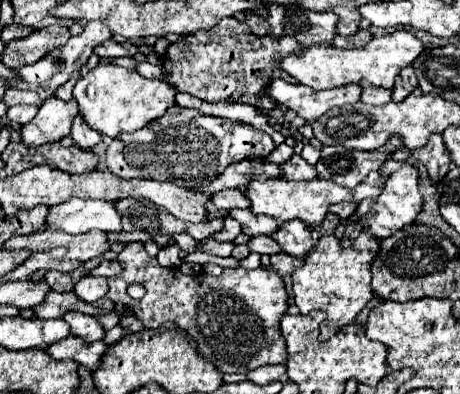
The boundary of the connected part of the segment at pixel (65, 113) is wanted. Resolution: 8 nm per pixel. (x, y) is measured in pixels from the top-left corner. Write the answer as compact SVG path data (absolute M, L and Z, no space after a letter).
M56 96L46 98L32 122L22 126L22 142L28 146L42 146L48 142L62 140L70 134L72 120L76 118L76 114L78 104L74 98L68 102Z

